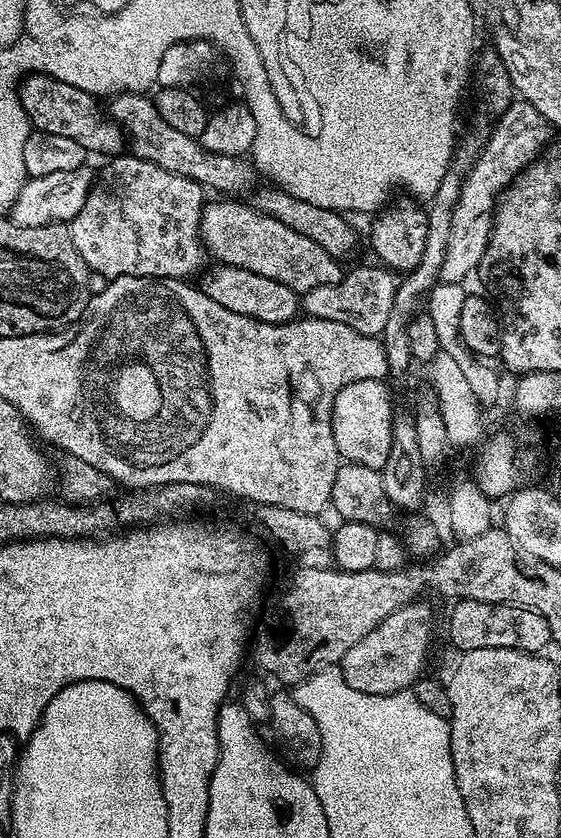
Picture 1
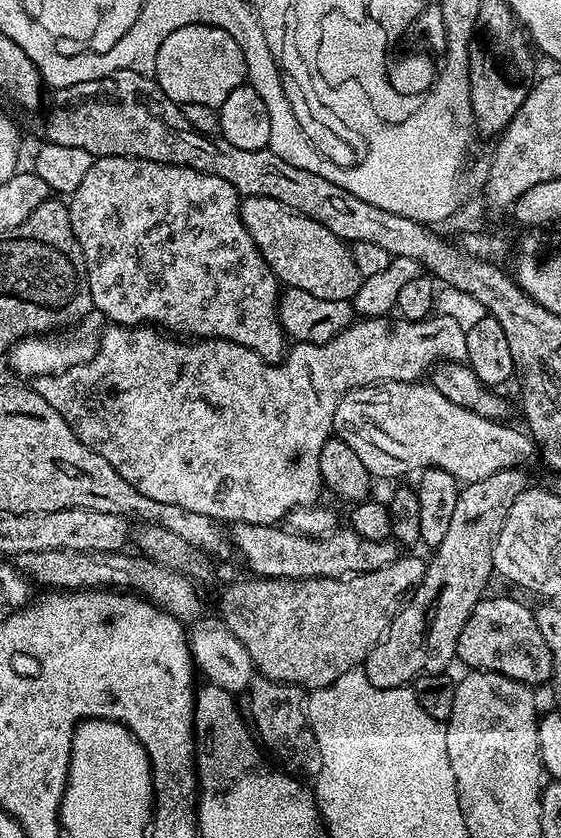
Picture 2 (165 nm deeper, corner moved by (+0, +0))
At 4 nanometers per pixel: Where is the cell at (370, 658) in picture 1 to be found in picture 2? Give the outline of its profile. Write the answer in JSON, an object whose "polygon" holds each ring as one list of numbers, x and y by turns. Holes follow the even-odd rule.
{"polygon":[[519,467,500,470,473,484,459,489,454,518,447,528,446,538,435,549,436,557,427,561,424,583,412,593,403,610,394,618,386,634,364,659,362,674,379,688,402,688,425,675,428,664,428,644,443,640,455,642,466,626,466,618,485,595,488,579,493,579,492,555,498,534,504,529,506,514,514,506,514,498,530,487,528,476]]}

